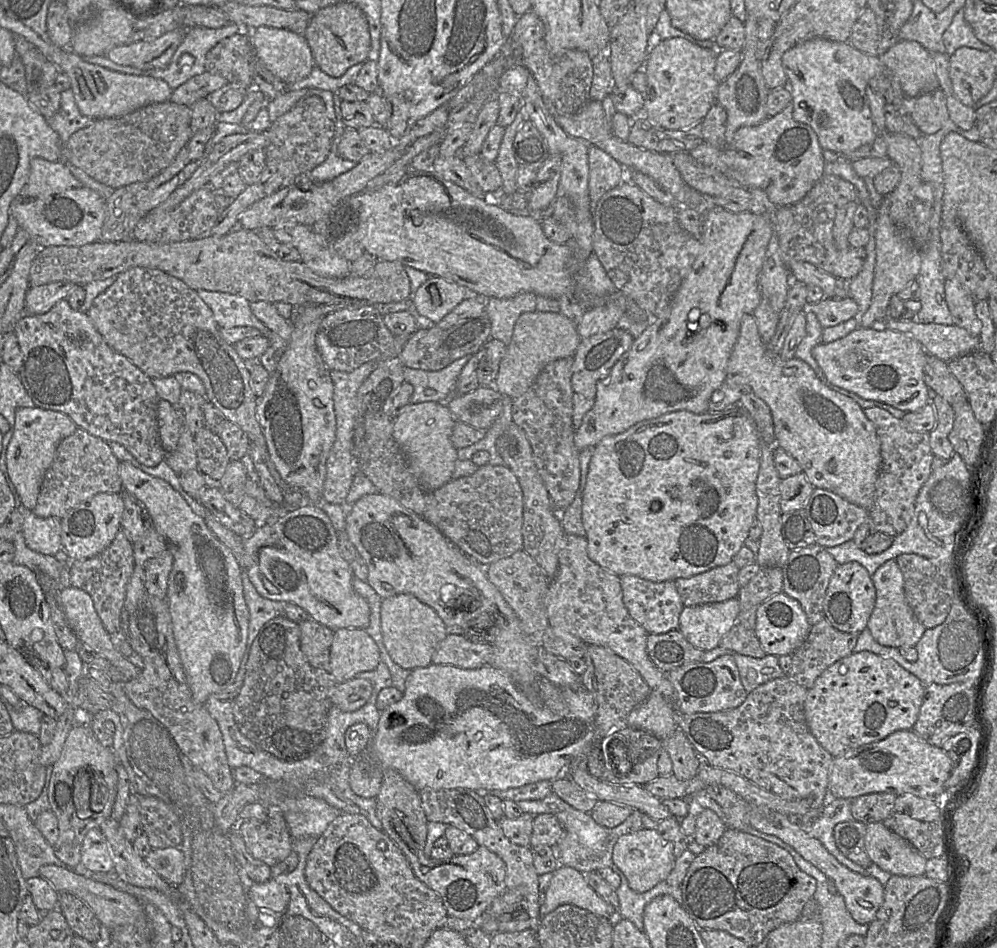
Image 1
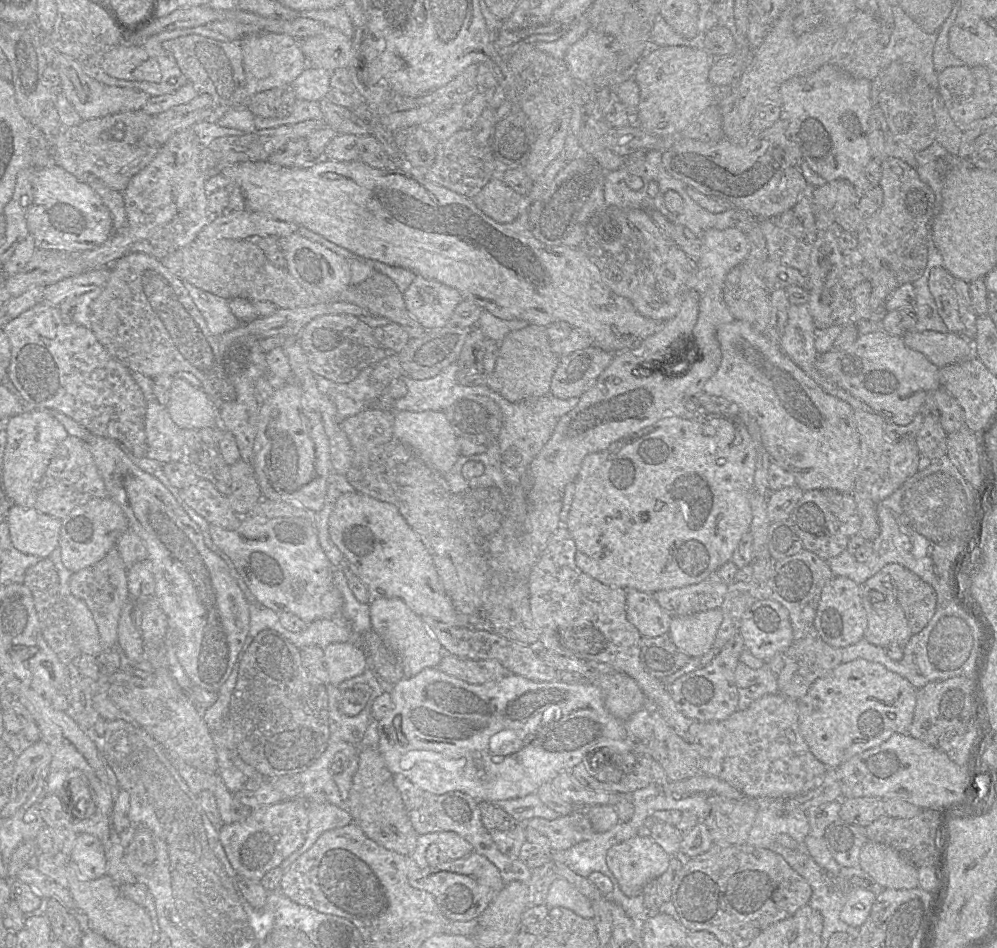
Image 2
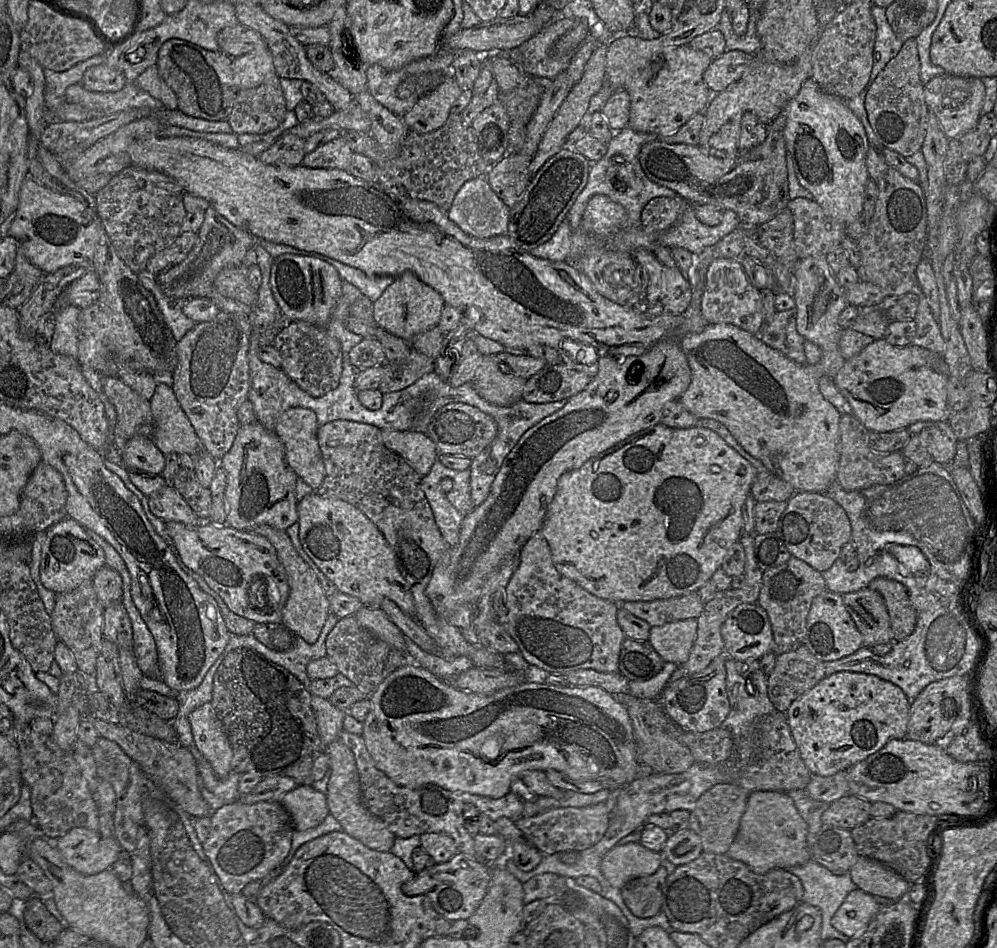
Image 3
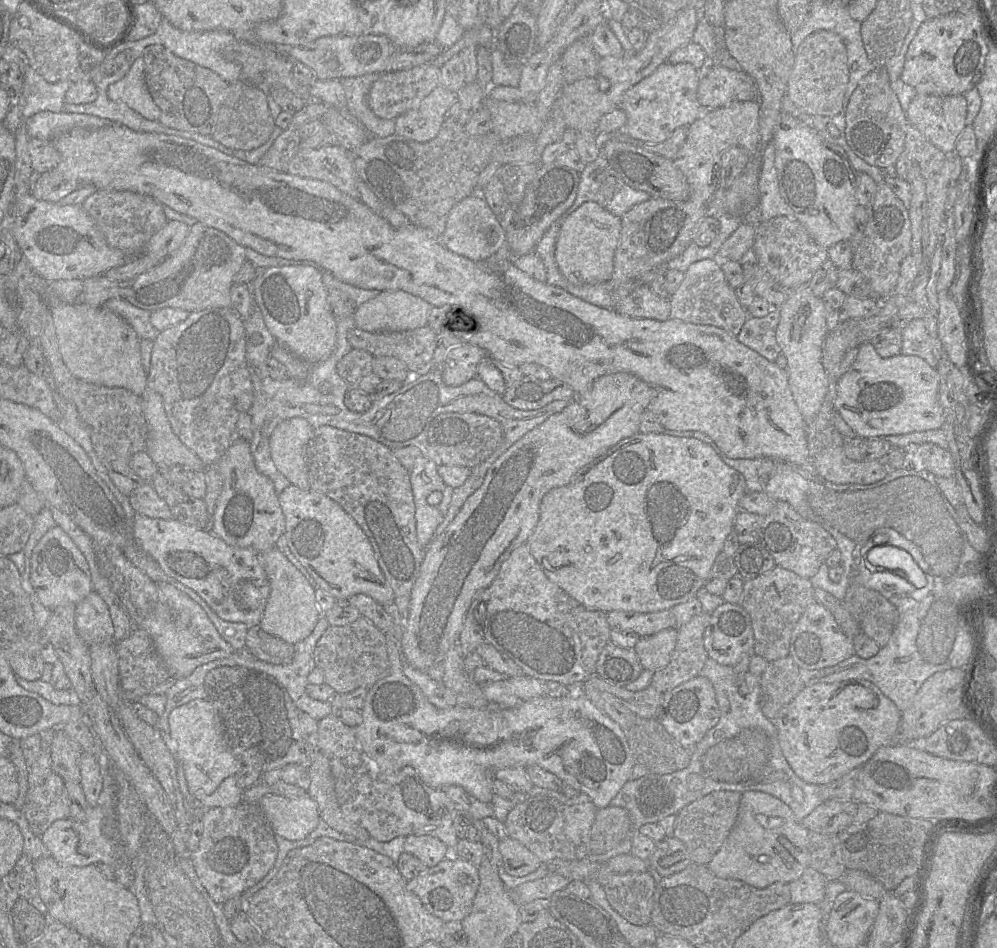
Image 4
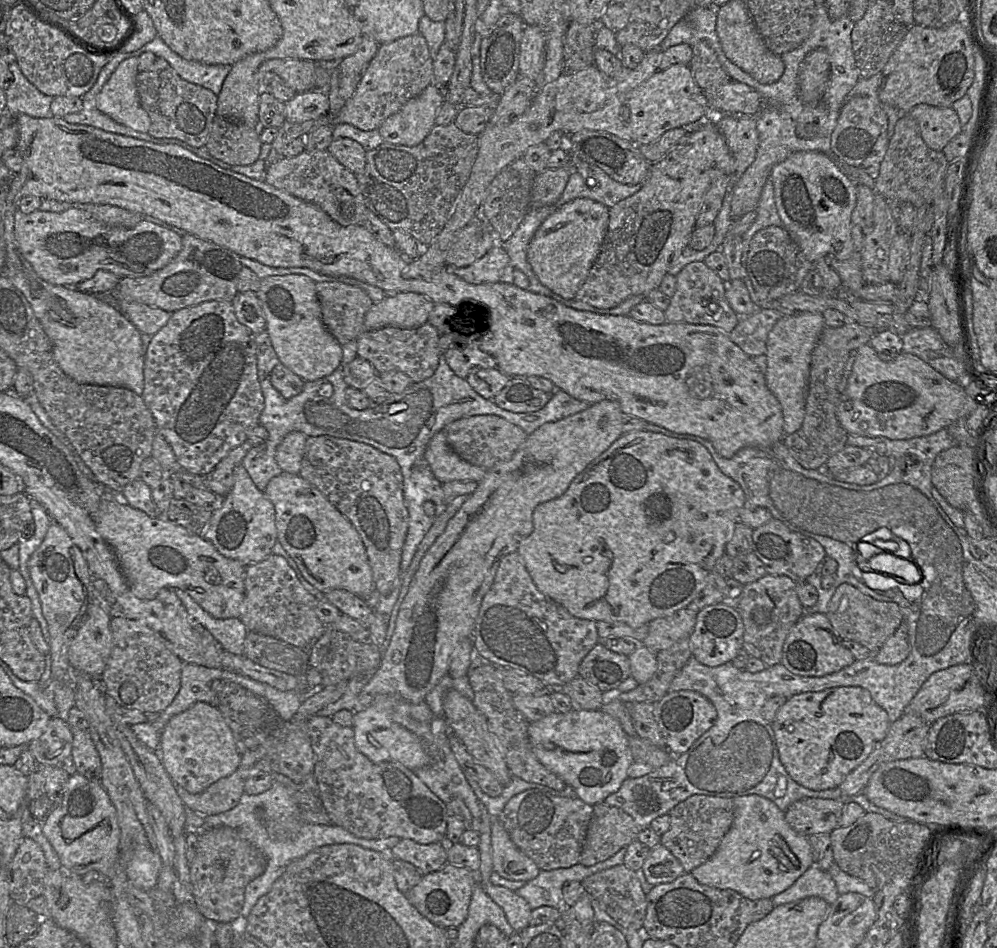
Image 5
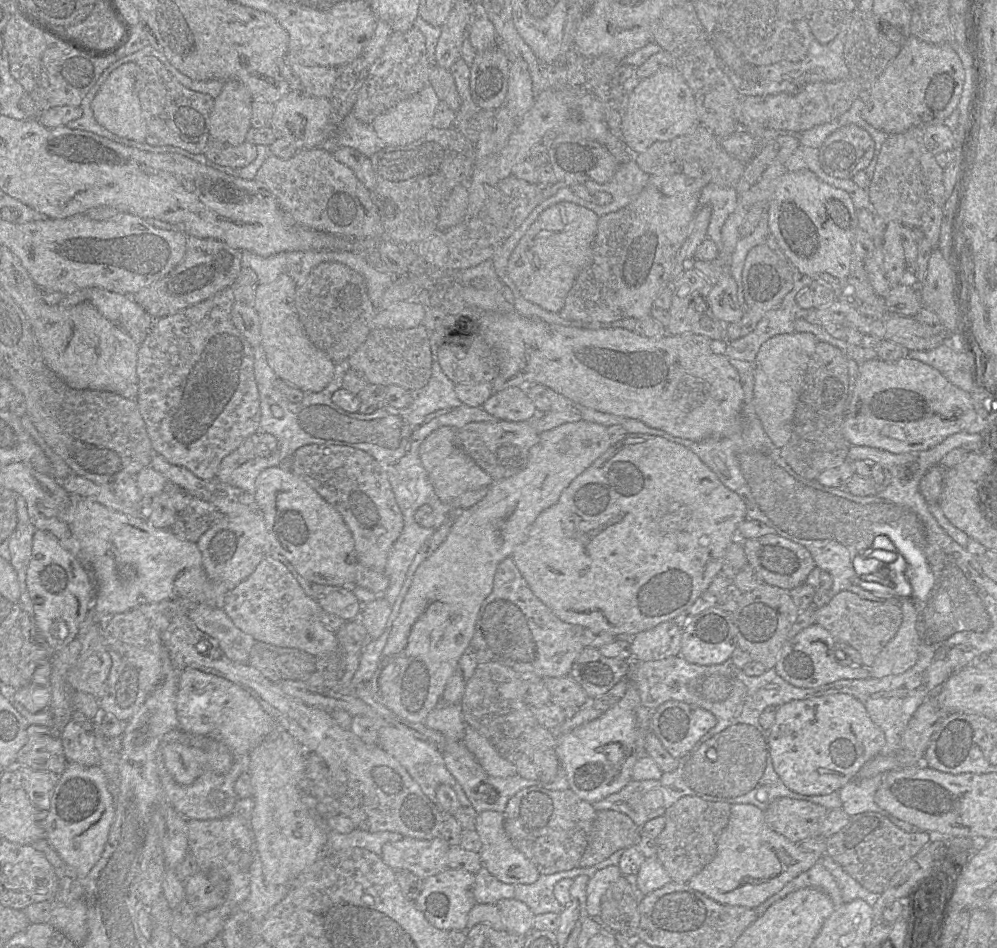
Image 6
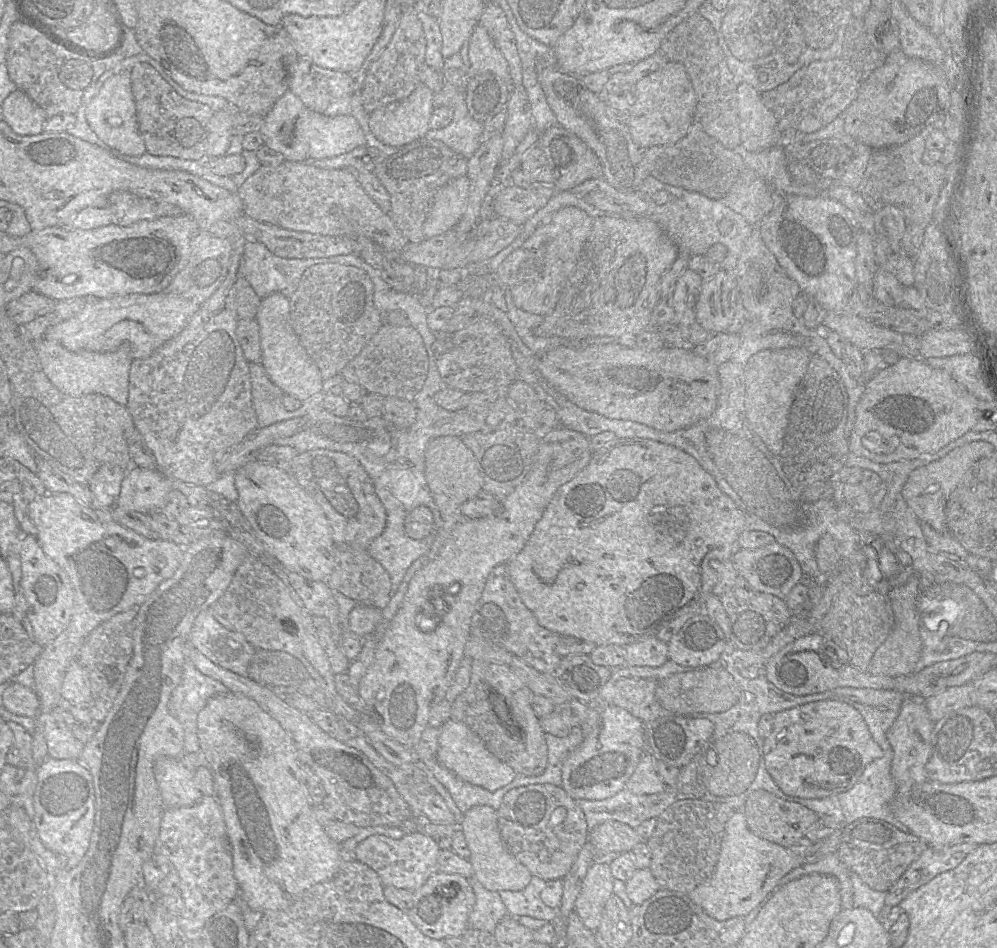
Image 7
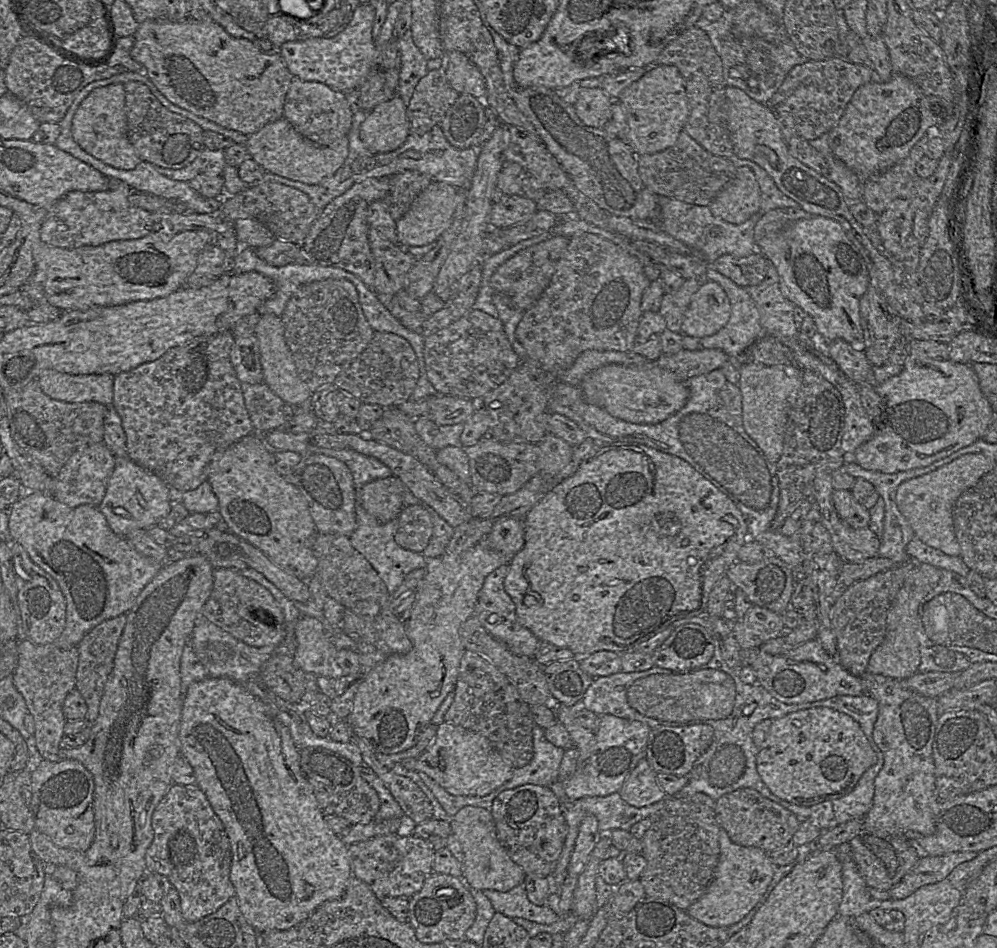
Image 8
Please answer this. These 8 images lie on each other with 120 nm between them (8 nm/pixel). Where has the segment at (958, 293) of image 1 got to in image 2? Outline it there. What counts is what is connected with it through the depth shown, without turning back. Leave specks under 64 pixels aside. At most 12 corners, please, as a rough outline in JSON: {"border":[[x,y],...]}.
{"border":[[934,268],[929,289],[949,331],[962,334],[955,277]]}

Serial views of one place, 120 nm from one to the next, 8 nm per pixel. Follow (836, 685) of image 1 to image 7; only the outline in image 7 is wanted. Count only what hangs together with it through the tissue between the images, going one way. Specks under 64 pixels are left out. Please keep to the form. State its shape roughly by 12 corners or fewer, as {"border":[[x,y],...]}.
{"border":[[859,711],[777,712],[763,741],[786,795],[846,791],[883,755]]}

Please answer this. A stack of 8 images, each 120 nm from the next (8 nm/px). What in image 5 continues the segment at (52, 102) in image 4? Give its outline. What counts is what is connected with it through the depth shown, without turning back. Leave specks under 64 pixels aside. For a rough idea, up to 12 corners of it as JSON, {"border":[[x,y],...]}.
{"border":[[9,64],[5,91],[14,116],[51,117],[53,97],[40,92]]}

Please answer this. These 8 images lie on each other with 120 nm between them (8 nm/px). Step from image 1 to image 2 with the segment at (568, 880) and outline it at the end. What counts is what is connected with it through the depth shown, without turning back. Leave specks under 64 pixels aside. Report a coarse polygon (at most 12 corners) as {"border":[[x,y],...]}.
{"border":[[563,878],[548,890],[545,906],[593,918],[591,900]]}

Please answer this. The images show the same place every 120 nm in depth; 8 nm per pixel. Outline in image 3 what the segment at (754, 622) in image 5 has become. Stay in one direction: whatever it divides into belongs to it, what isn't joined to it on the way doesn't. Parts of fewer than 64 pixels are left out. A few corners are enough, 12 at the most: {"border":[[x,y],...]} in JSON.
{"border":[[791,556],[763,573],[757,603],[776,655],[802,644],[822,572]]}

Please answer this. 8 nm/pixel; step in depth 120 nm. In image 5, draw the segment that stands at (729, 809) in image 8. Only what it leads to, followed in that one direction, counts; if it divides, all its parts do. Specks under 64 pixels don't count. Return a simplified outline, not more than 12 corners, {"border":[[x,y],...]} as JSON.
{"border":[[802,798],[784,817],[806,837],[839,827],[844,799]]}

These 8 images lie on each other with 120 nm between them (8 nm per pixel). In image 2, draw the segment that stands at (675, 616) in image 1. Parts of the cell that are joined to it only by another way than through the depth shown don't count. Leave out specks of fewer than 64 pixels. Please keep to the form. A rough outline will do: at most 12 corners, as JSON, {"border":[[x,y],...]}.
{"border":[[626,591],[626,617],[641,636],[668,633],[672,616],[652,593]]}

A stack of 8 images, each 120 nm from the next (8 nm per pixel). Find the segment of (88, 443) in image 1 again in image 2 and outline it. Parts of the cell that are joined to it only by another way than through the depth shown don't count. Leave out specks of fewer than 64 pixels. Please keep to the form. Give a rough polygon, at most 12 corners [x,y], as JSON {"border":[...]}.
{"border":[[68,435],[33,508],[62,519],[105,484],[88,444]]}

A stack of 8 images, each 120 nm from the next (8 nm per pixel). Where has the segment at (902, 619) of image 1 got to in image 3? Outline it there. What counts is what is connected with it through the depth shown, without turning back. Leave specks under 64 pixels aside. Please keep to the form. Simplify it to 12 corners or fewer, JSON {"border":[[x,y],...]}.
{"border":[[842,594],[862,646],[893,641],[882,595]]}

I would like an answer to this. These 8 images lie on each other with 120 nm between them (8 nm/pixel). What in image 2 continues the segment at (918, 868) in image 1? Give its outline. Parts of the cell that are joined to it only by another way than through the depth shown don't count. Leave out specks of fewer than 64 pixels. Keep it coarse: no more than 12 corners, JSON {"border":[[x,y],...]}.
{"border":[[867,840],[858,865],[884,889],[919,887],[918,868]]}

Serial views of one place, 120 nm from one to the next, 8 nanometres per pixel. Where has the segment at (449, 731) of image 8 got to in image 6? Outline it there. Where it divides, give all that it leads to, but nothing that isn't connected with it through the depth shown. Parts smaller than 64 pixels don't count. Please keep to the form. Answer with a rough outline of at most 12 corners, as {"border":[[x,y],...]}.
{"border":[[465,728],[462,743],[488,775],[517,774],[488,739]]}

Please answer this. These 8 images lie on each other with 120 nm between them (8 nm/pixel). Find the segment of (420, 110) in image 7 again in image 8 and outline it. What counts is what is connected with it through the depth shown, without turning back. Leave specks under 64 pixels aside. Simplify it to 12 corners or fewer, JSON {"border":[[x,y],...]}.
{"border":[[399,96],[375,106],[360,127],[373,153],[396,150],[409,133]]}

